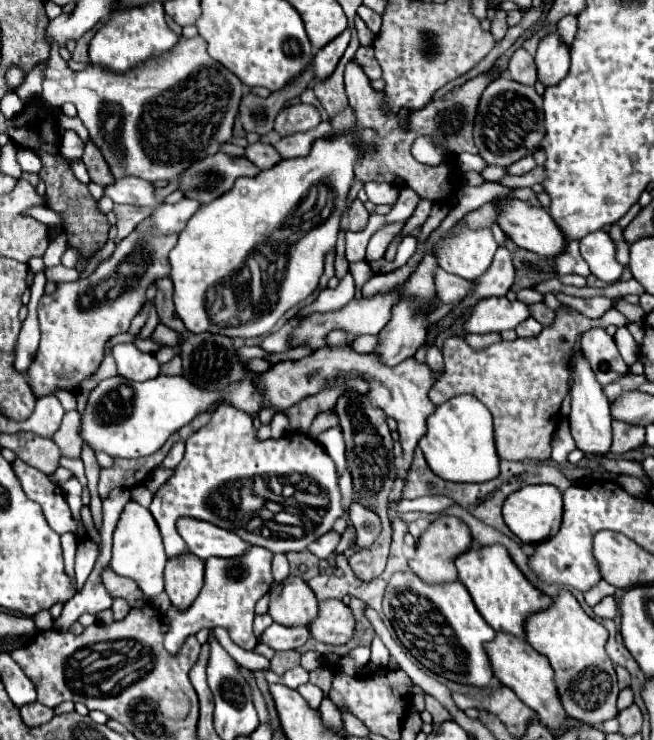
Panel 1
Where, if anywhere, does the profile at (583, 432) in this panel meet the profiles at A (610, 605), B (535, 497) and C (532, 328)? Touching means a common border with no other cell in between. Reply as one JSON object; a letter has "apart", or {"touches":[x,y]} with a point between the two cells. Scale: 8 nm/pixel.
{"A":"apart","B":"apart","C":"apart"}

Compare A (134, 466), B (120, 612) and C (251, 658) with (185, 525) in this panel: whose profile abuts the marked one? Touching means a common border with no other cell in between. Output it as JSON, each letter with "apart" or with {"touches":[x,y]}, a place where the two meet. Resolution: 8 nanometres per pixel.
{"A":"apart","B":"apart","C":"apart"}

